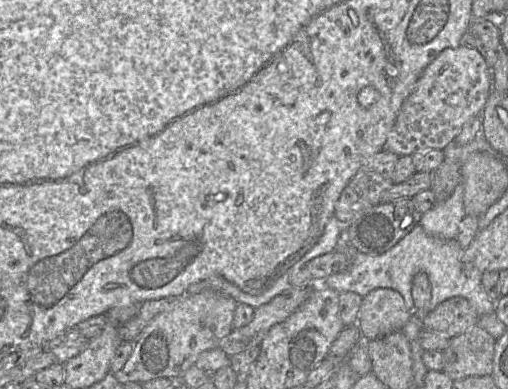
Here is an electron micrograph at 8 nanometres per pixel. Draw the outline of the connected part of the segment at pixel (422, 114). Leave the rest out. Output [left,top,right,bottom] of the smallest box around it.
[383,45,492,157]

